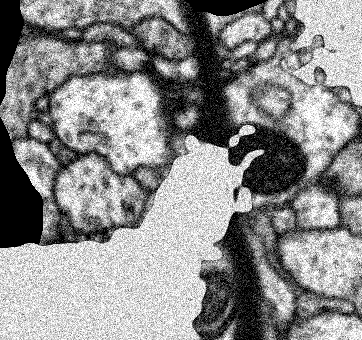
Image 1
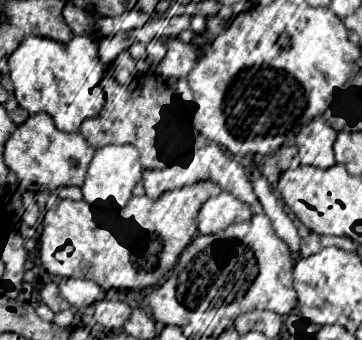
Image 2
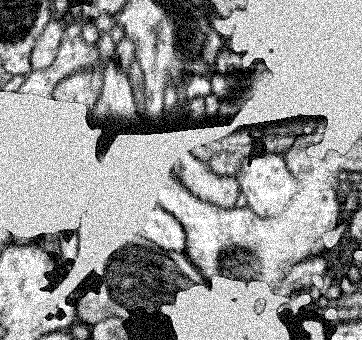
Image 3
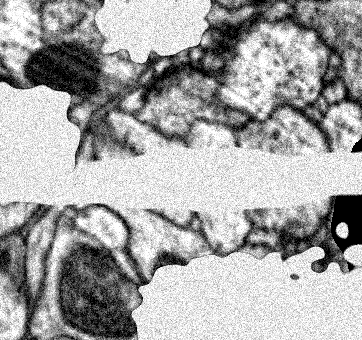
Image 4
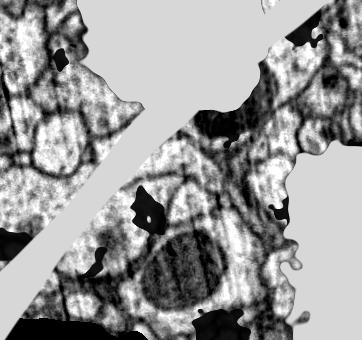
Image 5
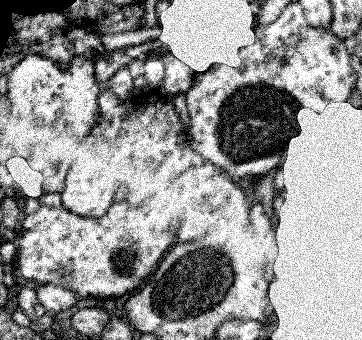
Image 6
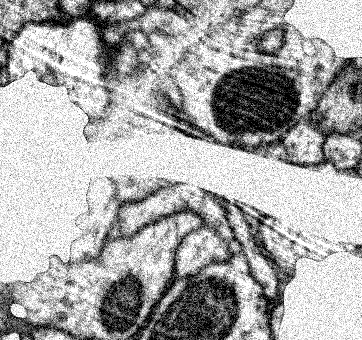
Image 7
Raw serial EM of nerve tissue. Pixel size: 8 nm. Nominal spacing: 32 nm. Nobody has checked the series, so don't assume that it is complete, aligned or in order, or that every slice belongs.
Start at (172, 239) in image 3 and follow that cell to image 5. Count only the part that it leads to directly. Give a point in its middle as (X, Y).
(190, 201)

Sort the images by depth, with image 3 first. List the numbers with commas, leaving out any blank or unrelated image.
3, 4, 1, 7, 2, 6, 5

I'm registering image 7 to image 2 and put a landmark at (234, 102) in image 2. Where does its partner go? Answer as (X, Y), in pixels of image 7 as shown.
(221, 99)

